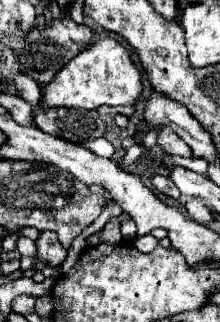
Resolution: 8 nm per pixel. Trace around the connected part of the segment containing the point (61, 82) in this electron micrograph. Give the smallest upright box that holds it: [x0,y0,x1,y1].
[39,37,141,109]

